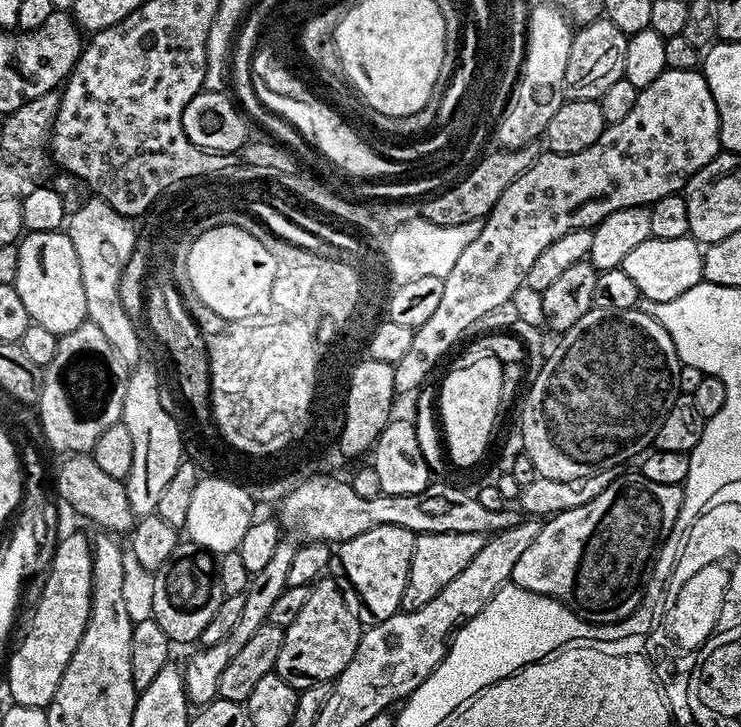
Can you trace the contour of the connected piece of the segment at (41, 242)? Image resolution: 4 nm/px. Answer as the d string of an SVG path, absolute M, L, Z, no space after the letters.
M67 231L28 232L18 244L18 278L15 283L22 303L32 315L33 321L55 336L65 336L70 330L78 330L88 320L86 290L82 290L82 270L78 266L78 254Z

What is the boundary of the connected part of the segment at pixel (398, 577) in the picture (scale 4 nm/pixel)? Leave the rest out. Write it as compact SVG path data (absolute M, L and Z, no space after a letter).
M374 526L374 530L366 530L366 534L358 534L358 538L344 540L335 549L335 559L338 564L340 560L345 578L360 595L373 621L385 620L401 611L402 590L406 590L415 545L416 536L402 526Z

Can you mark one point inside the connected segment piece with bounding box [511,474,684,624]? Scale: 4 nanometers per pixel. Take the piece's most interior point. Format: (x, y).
(592, 558)

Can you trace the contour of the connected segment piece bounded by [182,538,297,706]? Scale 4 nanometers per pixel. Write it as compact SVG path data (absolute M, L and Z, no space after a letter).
M281 539L278 550L274 550L266 567L251 573L248 589L244 591L246 606L242 606L242 618L238 618L238 626L234 626L234 630L230 630L230 634L226 634L226 638L222 638L222 642L214 642L214 646L197 647L198 650L189 658L188 665L186 663L183 665L184 688L193 705L203 706L217 699L218 678L222 674L222 670L226 670L230 658L234 658L234 654L238 654L238 650L242 650L242 646L246 646L246 641L262 625L268 623L268 615L271 607L274 606L274 601L278 599L278 594L282 594L282 590L288 587L286 573L290 570L290 561L294 559L296 549L297 545L291 539Z

